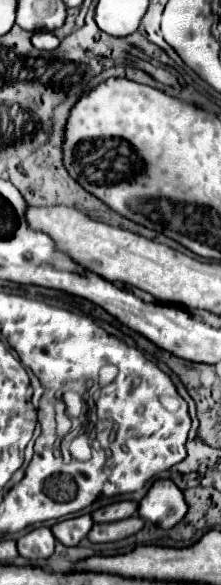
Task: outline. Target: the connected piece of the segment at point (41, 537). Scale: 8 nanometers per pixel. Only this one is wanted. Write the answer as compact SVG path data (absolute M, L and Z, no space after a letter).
M40 526L18 538L18 552L26 560L40 560L40 558L48 558L54 552L54 544L56 538L52 530Z

